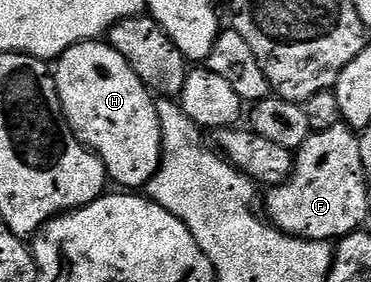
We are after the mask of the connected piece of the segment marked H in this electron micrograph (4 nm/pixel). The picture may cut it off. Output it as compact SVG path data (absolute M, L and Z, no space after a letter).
M93 40L90 42L79 42L77 46L71 46L65 54L61 54L54 62L54 73L56 76L56 87L58 88L58 96L62 100L62 108L66 120L70 124L70 128L76 133L76 138L83 146L88 147L89 150L94 151L102 160L102 164L106 168L109 179L113 183L117 182L117 187L127 188L129 191L136 192L141 188L139 186L147 187L152 181L154 172L158 172L160 167L160 160L164 152L164 140L160 133L160 121L158 120L158 112L156 111L156 102L154 95L147 86L142 84L140 77L134 72L134 68L130 68L130 64L124 59L119 52L108 45L104 40Z

